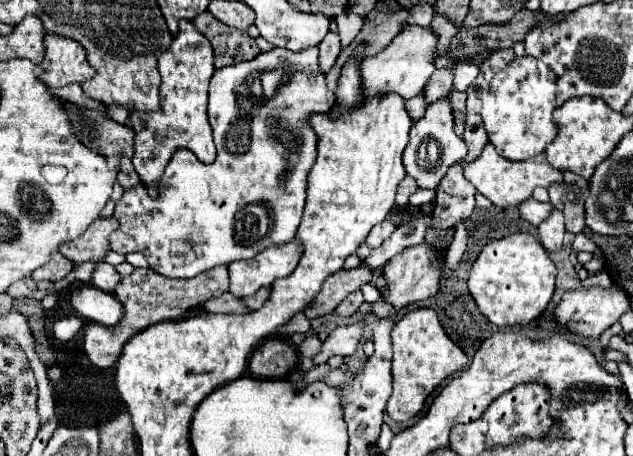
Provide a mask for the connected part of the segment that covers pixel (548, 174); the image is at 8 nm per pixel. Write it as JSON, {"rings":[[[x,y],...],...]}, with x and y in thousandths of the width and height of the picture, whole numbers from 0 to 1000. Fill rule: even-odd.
{"rings":[[[776,314],[766,318],[763,336],[747,357],[735,362],[735,388],[738,388],[738,397],[747,401],[747,410],[763,432],[769,432],[779,450],[785,450],[791,458],[823,450],[826,441],[833,441],[839,432],[845,410],[867,414],[874,401],[889,401],[889,379],[880,375],[880,371],[870,371],[870,362],[867,362],[861,344],[861,331],[852,336],[852,344],[842,344],[842,349],[833,349],[833,353],[810,353],[807,357],[807,353],[795,349],[782,331],[782,322]]]}

